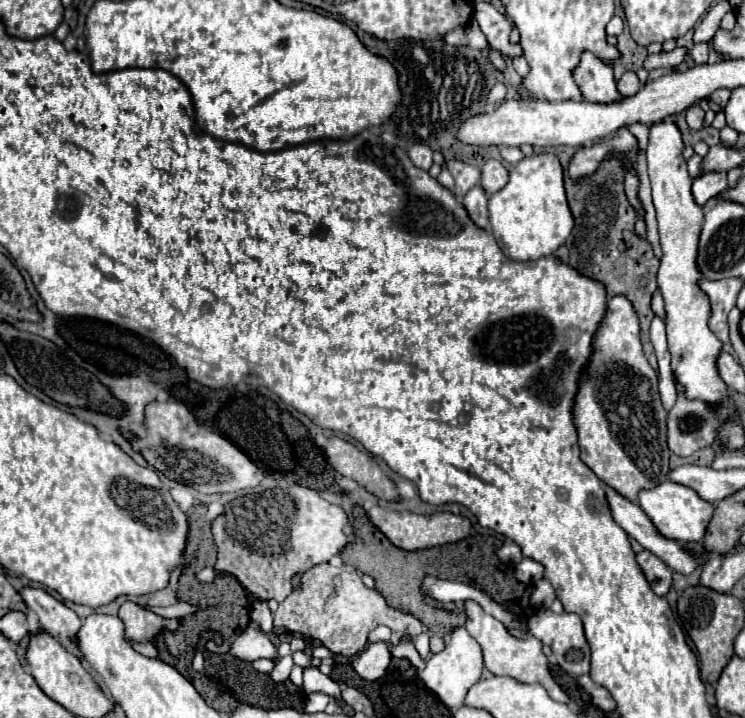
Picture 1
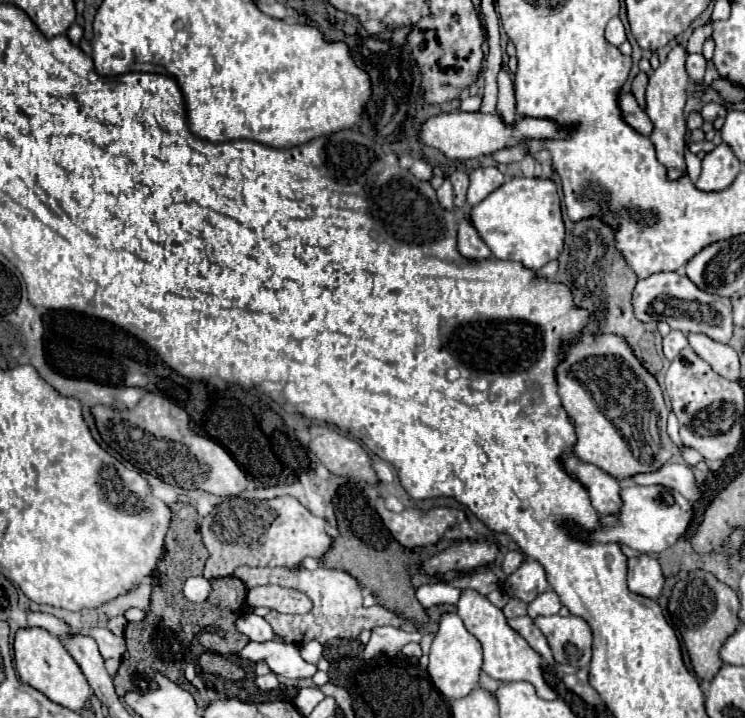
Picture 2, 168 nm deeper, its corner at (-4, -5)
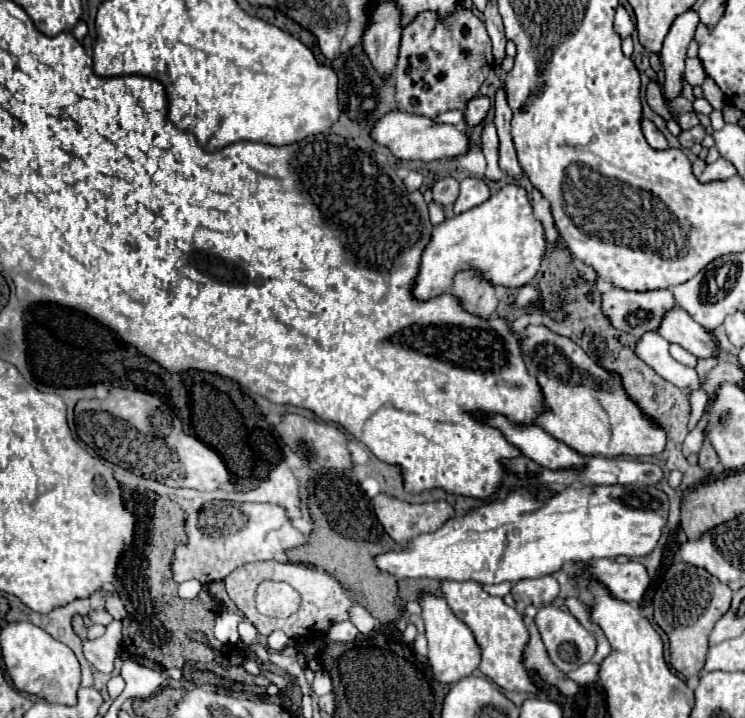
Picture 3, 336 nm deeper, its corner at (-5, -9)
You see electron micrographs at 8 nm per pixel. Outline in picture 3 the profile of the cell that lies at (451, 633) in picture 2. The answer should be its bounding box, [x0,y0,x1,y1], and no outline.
[418,591,480,683]

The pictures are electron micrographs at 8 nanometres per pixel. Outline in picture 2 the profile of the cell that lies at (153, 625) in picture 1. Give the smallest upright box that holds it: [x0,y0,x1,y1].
[107,615,127,635]

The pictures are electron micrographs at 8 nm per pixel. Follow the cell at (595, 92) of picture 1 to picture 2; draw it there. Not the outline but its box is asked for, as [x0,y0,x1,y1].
[617,93,653,135]

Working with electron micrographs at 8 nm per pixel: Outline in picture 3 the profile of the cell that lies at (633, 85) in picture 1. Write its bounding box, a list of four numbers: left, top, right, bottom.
[646,83,672,119]

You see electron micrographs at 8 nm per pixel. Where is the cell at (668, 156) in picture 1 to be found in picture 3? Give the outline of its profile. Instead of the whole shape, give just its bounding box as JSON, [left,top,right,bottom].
[660,9,698,97]

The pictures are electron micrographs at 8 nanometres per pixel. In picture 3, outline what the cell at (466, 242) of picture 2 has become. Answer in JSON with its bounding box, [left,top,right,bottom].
[452,273,498,319]

